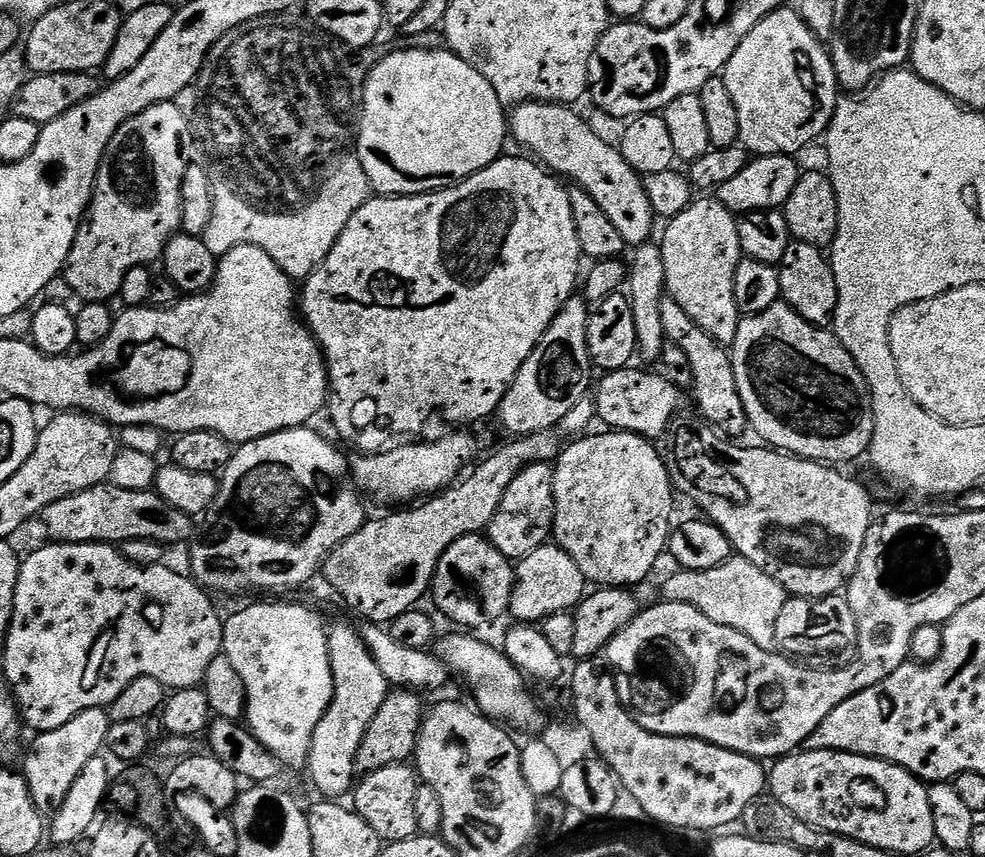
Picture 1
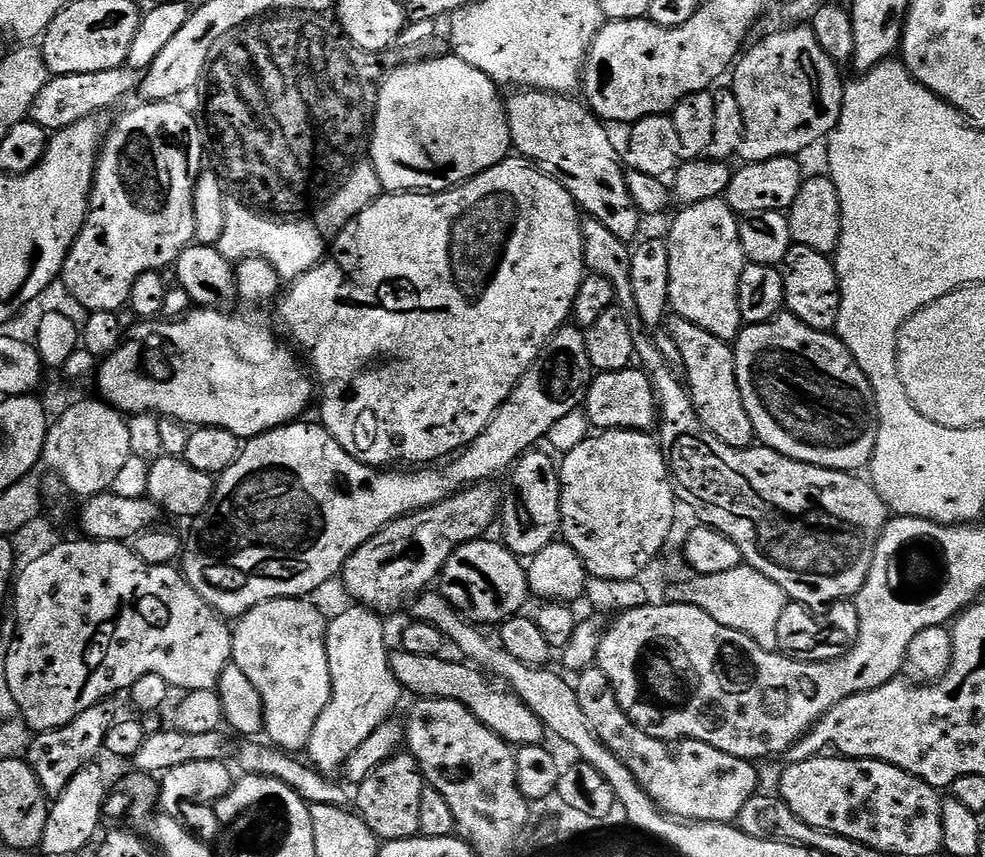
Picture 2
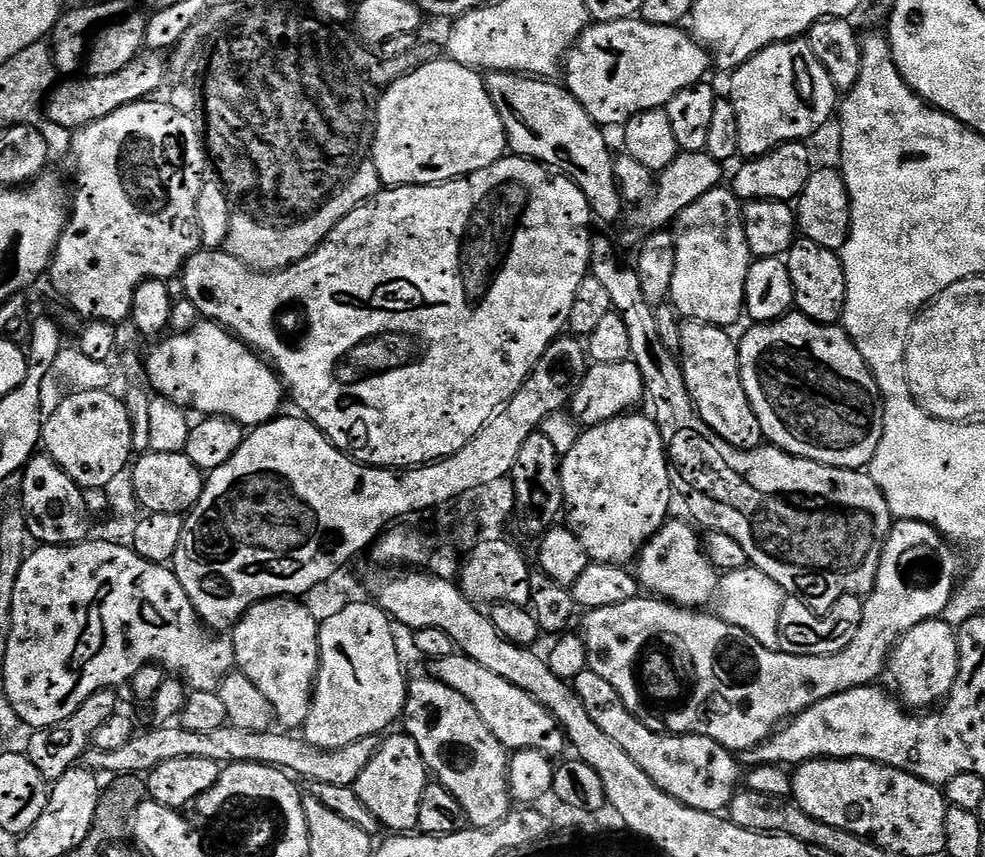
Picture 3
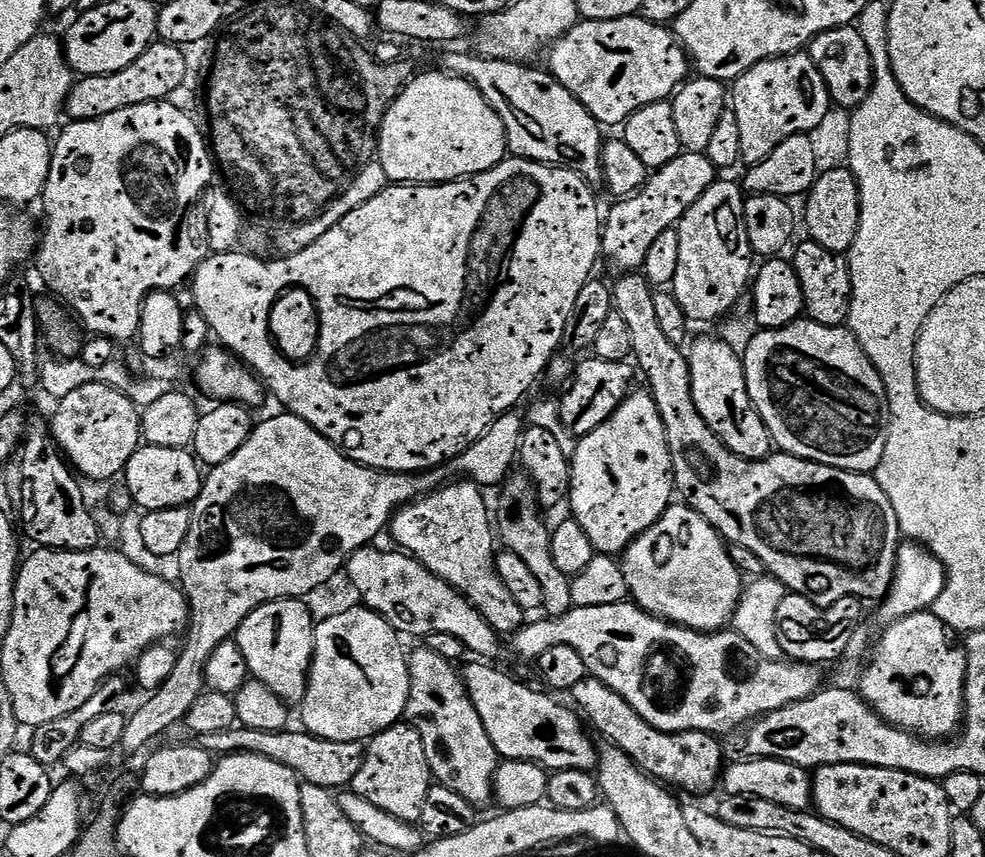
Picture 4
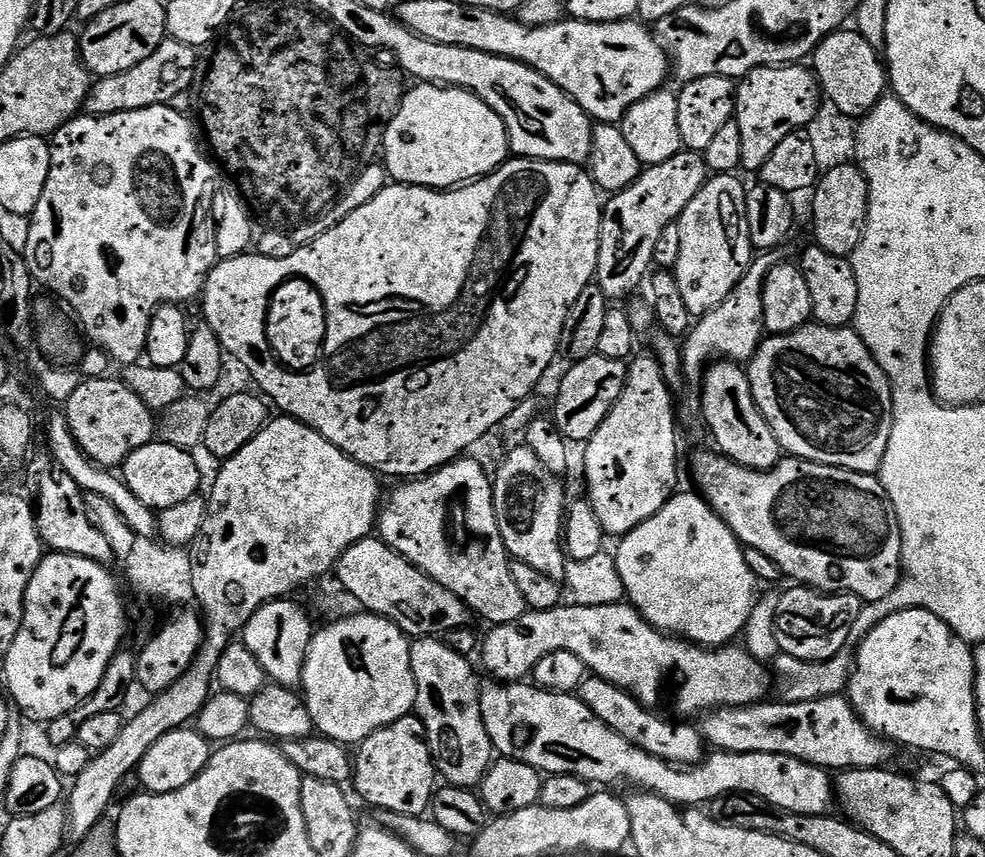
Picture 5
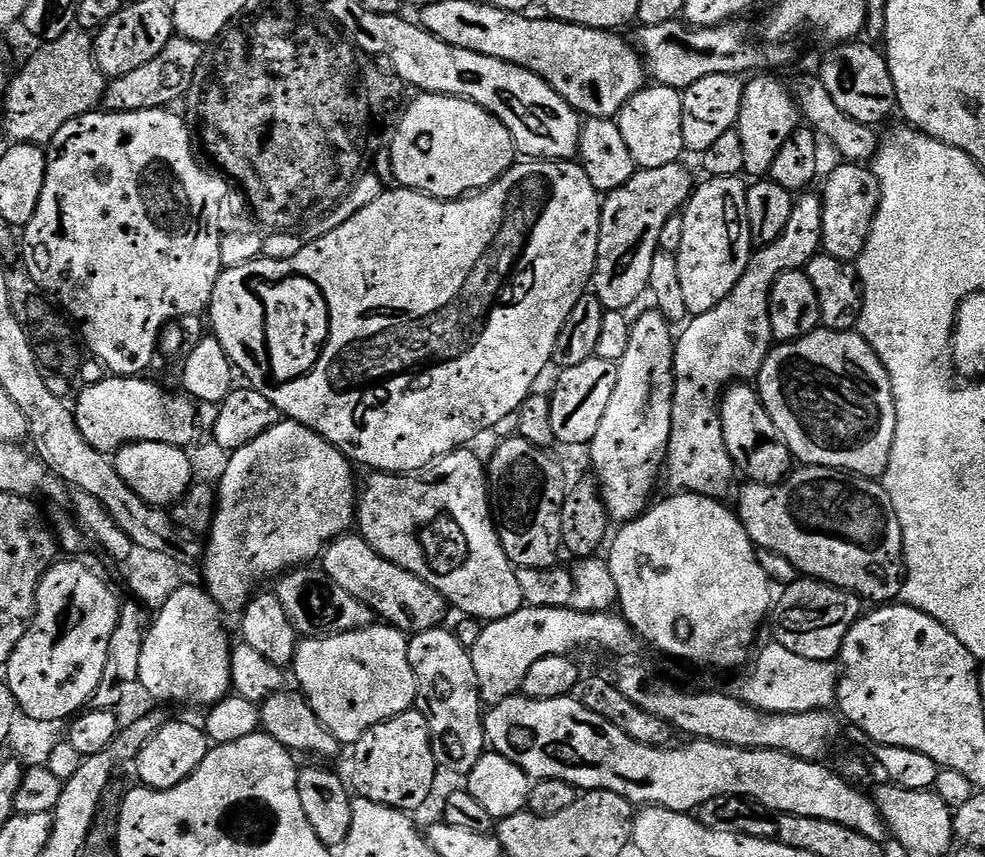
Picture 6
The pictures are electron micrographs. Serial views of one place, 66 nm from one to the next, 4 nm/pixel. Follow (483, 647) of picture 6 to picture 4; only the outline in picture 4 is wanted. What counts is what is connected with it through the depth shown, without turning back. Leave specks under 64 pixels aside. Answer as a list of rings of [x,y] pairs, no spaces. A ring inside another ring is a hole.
[[[635,602],[589,608],[573,606],[562,616],[543,619],[533,624],[532,621],[525,623],[511,637],[512,648],[522,659],[539,661],[540,656],[546,654],[546,650],[554,650],[554,646],[570,646],[578,650],[589,676],[606,682],[614,694],[622,694],[622,698],[626,698],[626,702],[630,702],[630,706],[634,706],[634,710],[638,710],[638,714],[642,714],[650,726],[663,732],[732,734],[759,716],[816,695],[826,680],[825,674],[820,673],[823,672],[821,665],[793,662],[787,658],[771,660],[760,654],[735,630],[696,632],[645,612]]]

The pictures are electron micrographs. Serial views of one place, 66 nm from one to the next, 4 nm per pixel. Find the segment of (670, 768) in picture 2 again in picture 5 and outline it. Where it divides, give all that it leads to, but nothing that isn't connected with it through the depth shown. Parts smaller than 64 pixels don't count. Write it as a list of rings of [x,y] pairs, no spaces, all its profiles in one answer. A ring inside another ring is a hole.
[[[589,675],[580,684],[578,695],[590,710],[594,710],[594,714],[598,714],[598,718],[602,718],[602,722],[606,722],[606,726],[610,726],[610,730],[622,734],[622,738],[654,758],[677,766],[695,766],[706,755],[706,741],[695,723],[677,722],[667,715],[653,712],[651,708],[643,708],[631,692],[623,692],[601,676]]]

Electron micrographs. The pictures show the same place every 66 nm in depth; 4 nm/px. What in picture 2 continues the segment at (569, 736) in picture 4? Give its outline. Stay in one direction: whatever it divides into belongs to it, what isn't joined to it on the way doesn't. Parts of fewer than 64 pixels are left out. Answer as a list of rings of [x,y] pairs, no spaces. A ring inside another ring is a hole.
[[[403,650],[391,653],[392,669],[398,678],[401,689],[413,692],[416,698],[431,698],[433,700],[456,700],[478,722],[482,722],[494,734],[498,734],[513,746],[525,744],[544,744],[546,729],[544,722],[539,720],[530,709],[520,701],[515,692],[503,687],[495,688],[493,681],[479,667],[468,662],[444,660],[443,655],[427,656],[426,654],[410,654]]]

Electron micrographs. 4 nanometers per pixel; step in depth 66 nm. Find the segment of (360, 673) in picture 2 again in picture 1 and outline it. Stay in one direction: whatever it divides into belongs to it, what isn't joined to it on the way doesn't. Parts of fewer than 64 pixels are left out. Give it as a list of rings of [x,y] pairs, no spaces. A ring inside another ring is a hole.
[[[331,625],[328,634],[328,653],[330,654],[330,666],[334,678],[334,694],[322,722],[318,722],[318,730],[314,730],[314,738],[308,751],[306,773],[308,772],[309,778],[312,779],[313,786],[324,795],[321,797],[344,798],[340,796],[346,795],[347,792],[349,795],[357,783],[356,755],[362,746],[362,738],[366,734],[370,722],[374,722],[382,702],[390,694],[390,685],[382,674],[382,670],[378,670],[378,662],[374,662],[363,635],[357,629],[355,632],[350,625]]]

